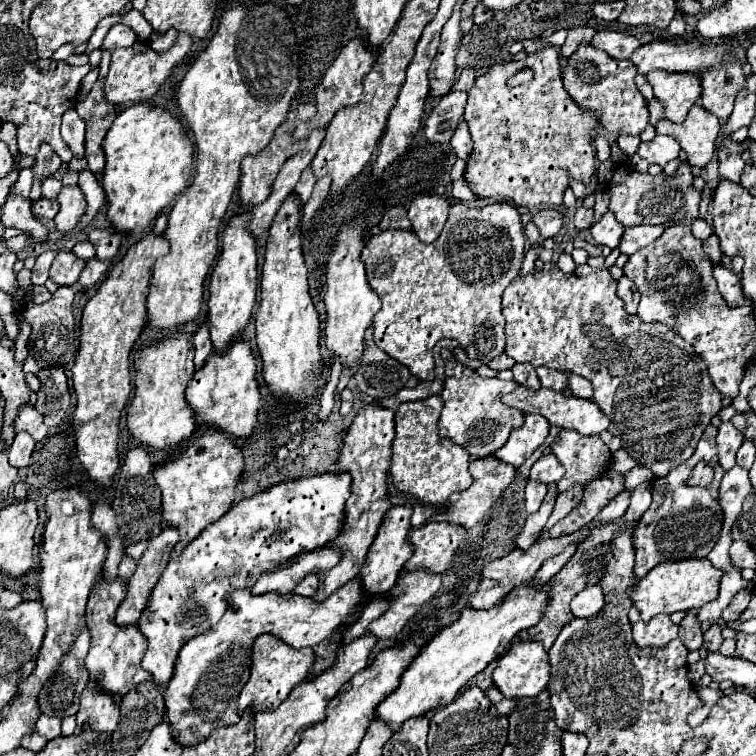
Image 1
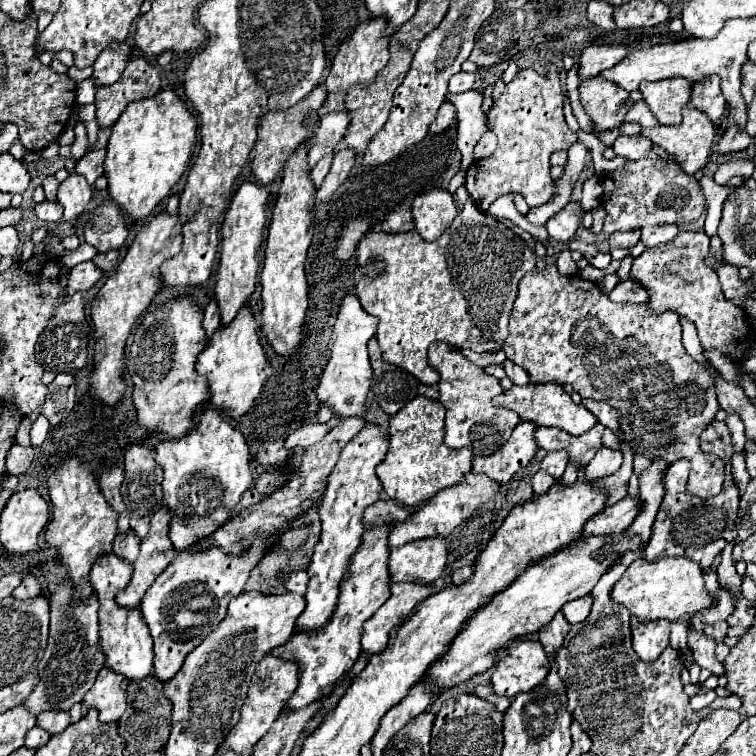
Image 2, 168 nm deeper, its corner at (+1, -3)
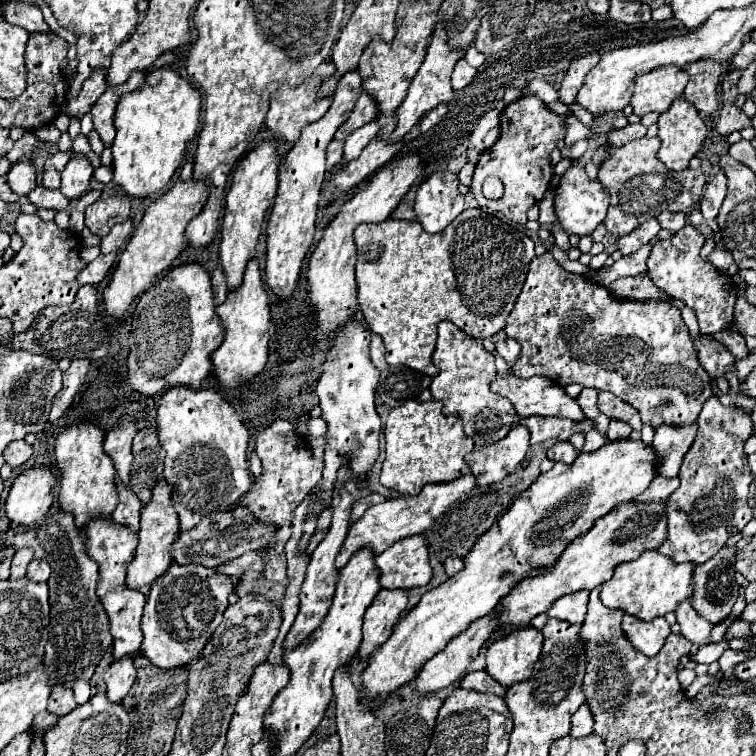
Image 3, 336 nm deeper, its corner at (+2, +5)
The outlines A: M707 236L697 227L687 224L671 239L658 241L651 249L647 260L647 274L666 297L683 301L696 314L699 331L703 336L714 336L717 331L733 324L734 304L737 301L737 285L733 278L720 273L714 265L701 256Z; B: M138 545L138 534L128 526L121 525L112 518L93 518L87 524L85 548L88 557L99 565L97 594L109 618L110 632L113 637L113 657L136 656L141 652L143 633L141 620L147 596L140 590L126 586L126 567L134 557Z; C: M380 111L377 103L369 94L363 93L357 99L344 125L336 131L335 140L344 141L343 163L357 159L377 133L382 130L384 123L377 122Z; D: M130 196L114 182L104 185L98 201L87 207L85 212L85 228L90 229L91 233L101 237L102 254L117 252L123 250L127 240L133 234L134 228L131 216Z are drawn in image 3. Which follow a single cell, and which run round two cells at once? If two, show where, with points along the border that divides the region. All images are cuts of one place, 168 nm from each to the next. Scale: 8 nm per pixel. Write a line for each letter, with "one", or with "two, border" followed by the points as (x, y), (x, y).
A: one
B: one
C: two, border (376, 120), (374, 119), (360, 126), (344, 141)
D: two, border (129, 218), (117, 223), (101, 238)

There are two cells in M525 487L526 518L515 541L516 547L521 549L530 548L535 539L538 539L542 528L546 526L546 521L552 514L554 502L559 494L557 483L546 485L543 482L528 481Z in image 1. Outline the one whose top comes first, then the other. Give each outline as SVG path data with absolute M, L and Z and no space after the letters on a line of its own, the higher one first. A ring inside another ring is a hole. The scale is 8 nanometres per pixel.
M528 481L525 487L524 512L526 515L530 515L533 512L537 512L538 508L542 505L542 501L547 494L547 485L543 482Z
M557 483L547 485L547 494L542 501L542 505L537 512L526 515L525 522L522 523L521 532L516 537L516 547L521 549L530 548L534 544L535 539L538 539L540 532L546 526L546 521L550 518L554 509L554 502L558 497L559 491Z

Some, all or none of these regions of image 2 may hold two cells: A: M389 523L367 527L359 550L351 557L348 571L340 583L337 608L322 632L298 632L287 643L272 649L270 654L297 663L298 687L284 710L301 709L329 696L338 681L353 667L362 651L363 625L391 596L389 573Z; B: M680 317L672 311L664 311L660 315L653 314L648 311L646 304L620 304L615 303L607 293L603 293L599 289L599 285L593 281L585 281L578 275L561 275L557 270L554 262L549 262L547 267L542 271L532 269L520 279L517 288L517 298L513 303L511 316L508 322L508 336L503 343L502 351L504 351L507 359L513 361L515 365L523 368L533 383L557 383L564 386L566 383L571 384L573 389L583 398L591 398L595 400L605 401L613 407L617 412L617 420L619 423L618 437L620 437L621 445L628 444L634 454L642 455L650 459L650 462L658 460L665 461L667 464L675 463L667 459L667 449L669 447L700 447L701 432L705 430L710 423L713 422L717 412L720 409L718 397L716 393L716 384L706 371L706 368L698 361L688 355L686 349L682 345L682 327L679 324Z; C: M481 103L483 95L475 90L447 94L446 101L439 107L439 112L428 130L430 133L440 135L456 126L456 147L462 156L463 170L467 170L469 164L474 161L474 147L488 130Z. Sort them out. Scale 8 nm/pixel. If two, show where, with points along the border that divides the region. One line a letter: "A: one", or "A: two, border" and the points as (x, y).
A: one
B: one
C: two, border (446, 101), (449, 101), (454, 106), (455, 124)

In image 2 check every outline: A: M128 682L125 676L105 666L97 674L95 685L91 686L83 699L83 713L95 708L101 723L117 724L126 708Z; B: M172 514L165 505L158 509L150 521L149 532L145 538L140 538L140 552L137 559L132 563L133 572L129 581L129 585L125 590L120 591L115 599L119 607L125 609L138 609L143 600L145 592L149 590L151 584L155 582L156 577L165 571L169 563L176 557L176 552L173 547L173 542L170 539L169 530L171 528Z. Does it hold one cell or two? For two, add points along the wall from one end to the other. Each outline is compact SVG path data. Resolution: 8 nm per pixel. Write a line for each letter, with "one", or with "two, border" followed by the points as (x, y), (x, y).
A: one
B: one

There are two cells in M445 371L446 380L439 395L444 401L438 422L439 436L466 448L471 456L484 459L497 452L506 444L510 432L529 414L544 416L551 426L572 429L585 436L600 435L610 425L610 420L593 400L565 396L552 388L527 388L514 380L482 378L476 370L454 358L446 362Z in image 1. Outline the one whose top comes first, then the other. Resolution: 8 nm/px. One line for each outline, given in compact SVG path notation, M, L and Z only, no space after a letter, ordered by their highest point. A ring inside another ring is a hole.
M448 360L445 365L445 377L441 396L444 405L438 422L439 436L466 448L471 456L490 457L506 444L510 432L518 428L525 415L517 408L506 405L501 399L518 386L514 380L500 378L482 378L459 360Z
M518 385L515 390L508 395L504 395L501 399L506 405L517 408L522 414L540 415L546 418L547 423L551 426L558 426L562 429L572 429L585 436L598 434L603 430L608 429L610 420L602 413L600 407L593 402L582 398L565 396L564 393L552 388L539 387L537 389L527 388L526 386Z

